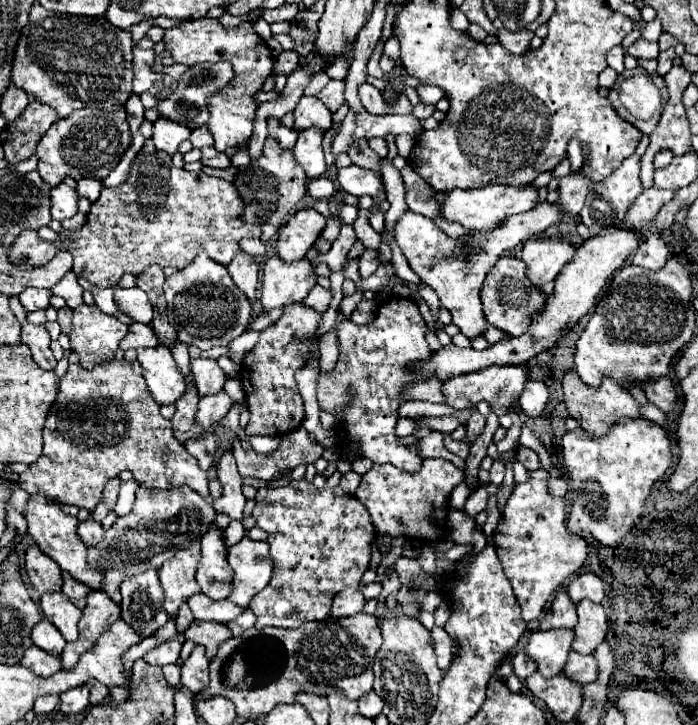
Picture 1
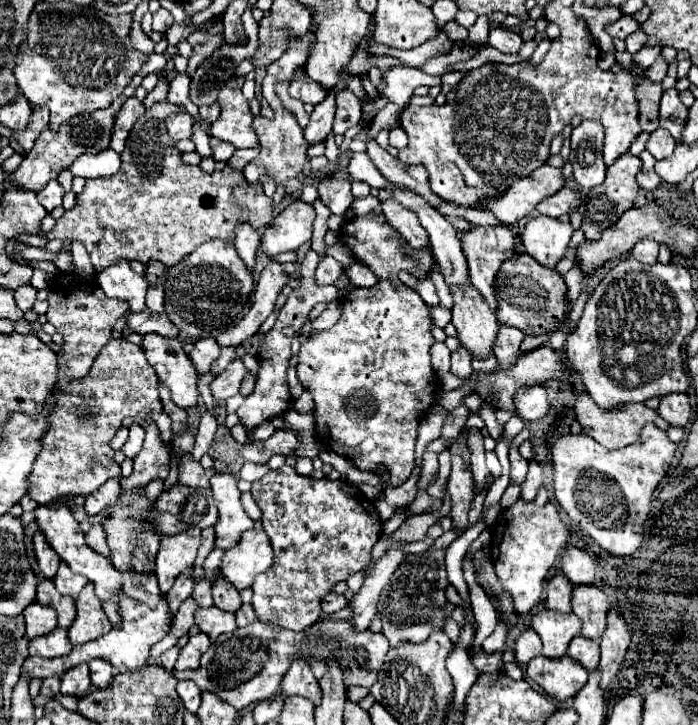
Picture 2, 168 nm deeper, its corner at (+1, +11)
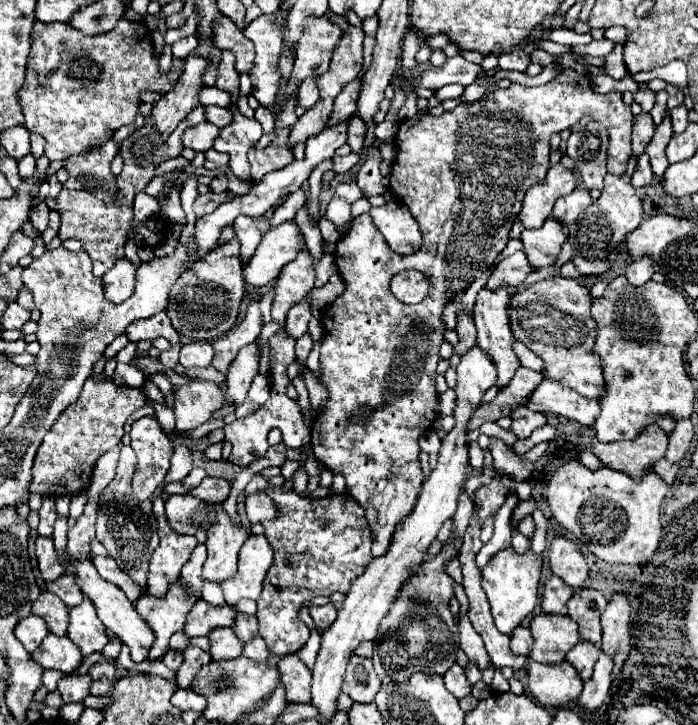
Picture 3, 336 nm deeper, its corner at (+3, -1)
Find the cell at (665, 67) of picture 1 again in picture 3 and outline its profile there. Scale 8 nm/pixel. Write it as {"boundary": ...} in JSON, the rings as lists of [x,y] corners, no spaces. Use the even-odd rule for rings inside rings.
{"boundary":[[[647,90],[647,92],[635,92],[633,100],[643,108],[643,112],[651,112],[653,104],[655,104],[655,92]]]}

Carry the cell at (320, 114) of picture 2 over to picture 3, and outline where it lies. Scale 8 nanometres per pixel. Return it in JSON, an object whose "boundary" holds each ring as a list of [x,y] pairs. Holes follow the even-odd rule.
{"boundary":[[[357,76],[353,82],[349,82],[343,92],[337,96],[335,100],[335,110],[333,116],[329,120],[329,124],[337,124],[337,120],[345,120],[345,116],[351,116],[357,110],[357,100],[359,100],[359,92],[361,92],[361,76]]]}

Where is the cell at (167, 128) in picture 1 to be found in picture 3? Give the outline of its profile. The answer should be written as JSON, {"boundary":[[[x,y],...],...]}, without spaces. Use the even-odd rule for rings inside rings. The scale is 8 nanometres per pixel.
{"boundary":[[[201,122],[183,132],[183,146],[195,152],[207,152],[213,146],[213,140],[219,136],[219,128],[211,122]]]}

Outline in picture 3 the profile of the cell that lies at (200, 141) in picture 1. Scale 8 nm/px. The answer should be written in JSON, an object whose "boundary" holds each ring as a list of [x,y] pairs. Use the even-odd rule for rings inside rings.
{"boundary":[[[209,106],[209,108],[207,108],[207,120],[213,122],[217,128],[225,128],[225,126],[233,120],[233,114],[229,112],[229,108]]]}

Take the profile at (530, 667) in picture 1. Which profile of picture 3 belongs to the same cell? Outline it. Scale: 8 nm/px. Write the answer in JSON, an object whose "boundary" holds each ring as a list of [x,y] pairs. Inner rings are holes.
{"boundary":[[[517,626],[515,632],[511,634],[511,650],[513,650],[515,654],[523,654],[523,656],[527,656],[531,644],[533,644],[533,638],[531,638],[529,628],[525,628],[525,626]]]}

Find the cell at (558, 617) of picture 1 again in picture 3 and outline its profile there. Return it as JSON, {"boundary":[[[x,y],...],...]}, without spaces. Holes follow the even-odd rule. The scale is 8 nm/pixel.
{"boundary":[[[551,574],[543,584],[541,608],[547,614],[567,614],[567,600],[573,596],[573,588],[569,588],[559,576]]]}

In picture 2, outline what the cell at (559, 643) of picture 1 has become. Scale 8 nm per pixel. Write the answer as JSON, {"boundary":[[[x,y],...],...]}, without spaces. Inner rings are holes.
{"boundary":[[[541,610],[533,616],[531,628],[543,642],[543,656],[561,658],[565,656],[569,642],[579,634],[581,620],[575,614]]]}

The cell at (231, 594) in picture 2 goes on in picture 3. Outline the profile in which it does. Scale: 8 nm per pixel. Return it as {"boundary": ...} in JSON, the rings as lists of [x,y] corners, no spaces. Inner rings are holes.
{"boundary":[[[239,614],[233,632],[237,634],[237,638],[239,638],[241,642],[249,642],[253,636],[257,636],[257,628],[259,628],[259,622],[257,622],[255,616]]]}

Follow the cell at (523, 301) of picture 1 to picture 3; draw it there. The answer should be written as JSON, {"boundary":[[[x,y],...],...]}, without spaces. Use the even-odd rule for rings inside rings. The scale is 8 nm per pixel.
{"boundary":[[[551,276],[531,284],[509,302],[513,336],[543,360],[543,378],[561,382],[585,398],[599,400],[605,394],[605,378],[599,356],[595,354],[597,326],[591,318],[591,292],[581,280]]]}

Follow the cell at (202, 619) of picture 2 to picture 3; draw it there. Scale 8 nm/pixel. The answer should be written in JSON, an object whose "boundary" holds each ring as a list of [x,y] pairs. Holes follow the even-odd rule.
{"boundary":[[[215,628],[209,634],[211,640],[211,656],[213,660],[235,660],[243,652],[241,640],[237,640],[231,628]]]}

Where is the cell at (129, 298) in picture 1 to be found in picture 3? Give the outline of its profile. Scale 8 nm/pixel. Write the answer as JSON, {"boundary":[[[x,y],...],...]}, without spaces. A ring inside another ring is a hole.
{"boundary":[[[127,258],[117,260],[115,266],[103,276],[103,284],[107,300],[113,304],[125,302],[135,288],[135,266]]]}

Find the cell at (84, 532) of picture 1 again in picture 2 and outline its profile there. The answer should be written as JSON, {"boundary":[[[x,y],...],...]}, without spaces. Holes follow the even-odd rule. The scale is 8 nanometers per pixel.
{"boundary":[[[93,524],[91,530],[85,534],[85,538],[87,538],[87,544],[89,544],[93,550],[97,550],[97,552],[103,554],[103,556],[109,556],[107,538],[105,538],[105,530],[103,530],[101,524]]]}

